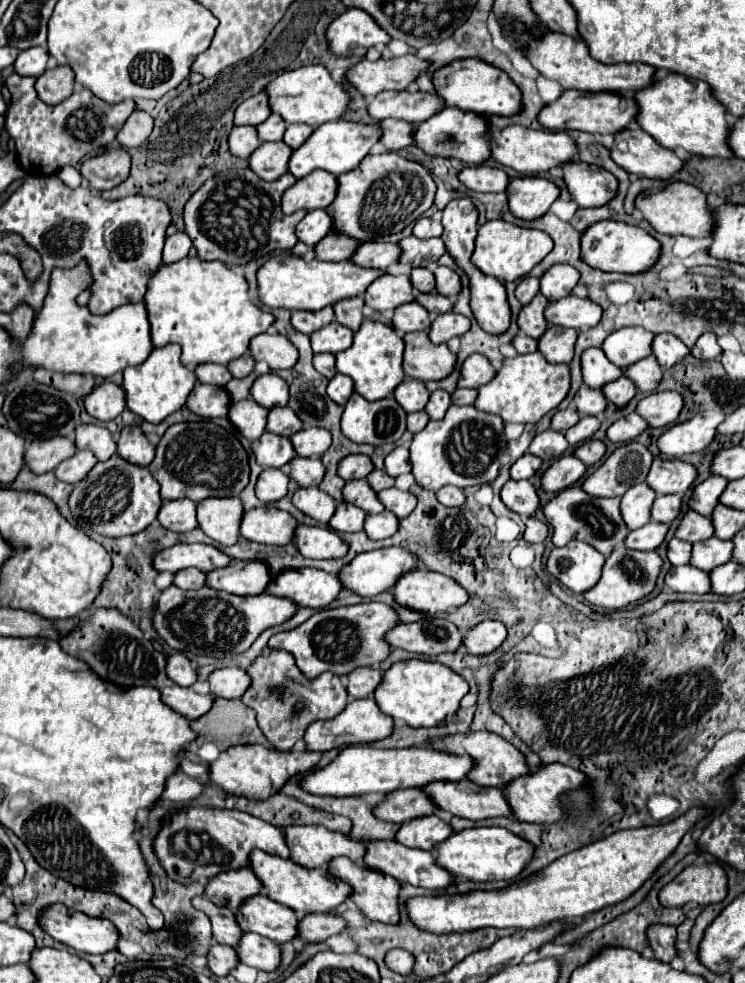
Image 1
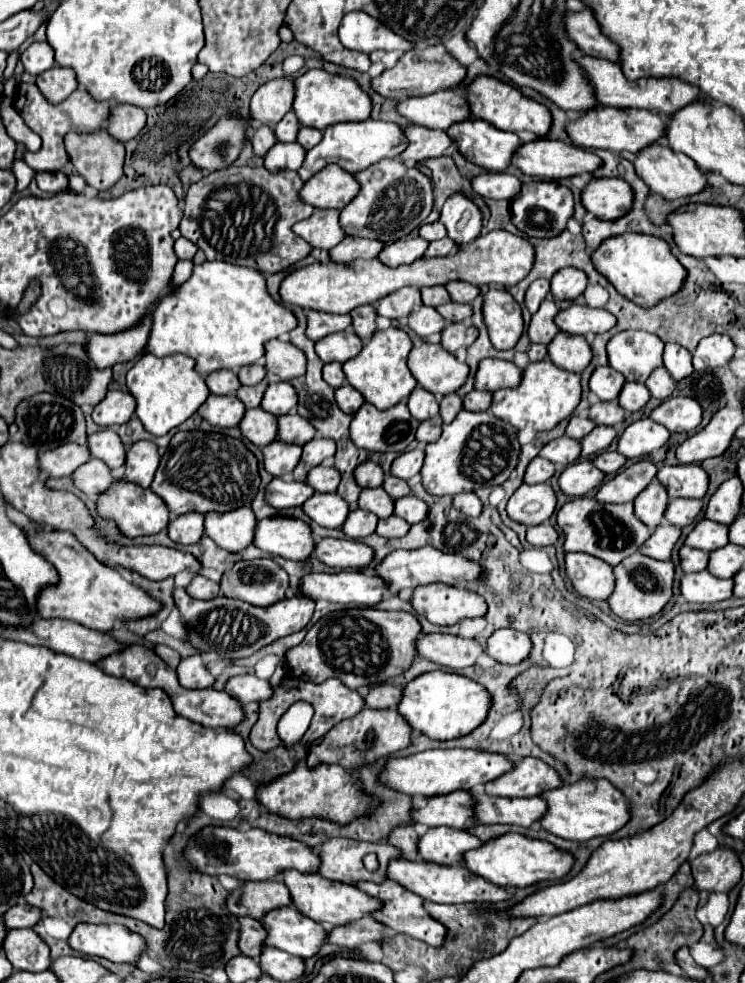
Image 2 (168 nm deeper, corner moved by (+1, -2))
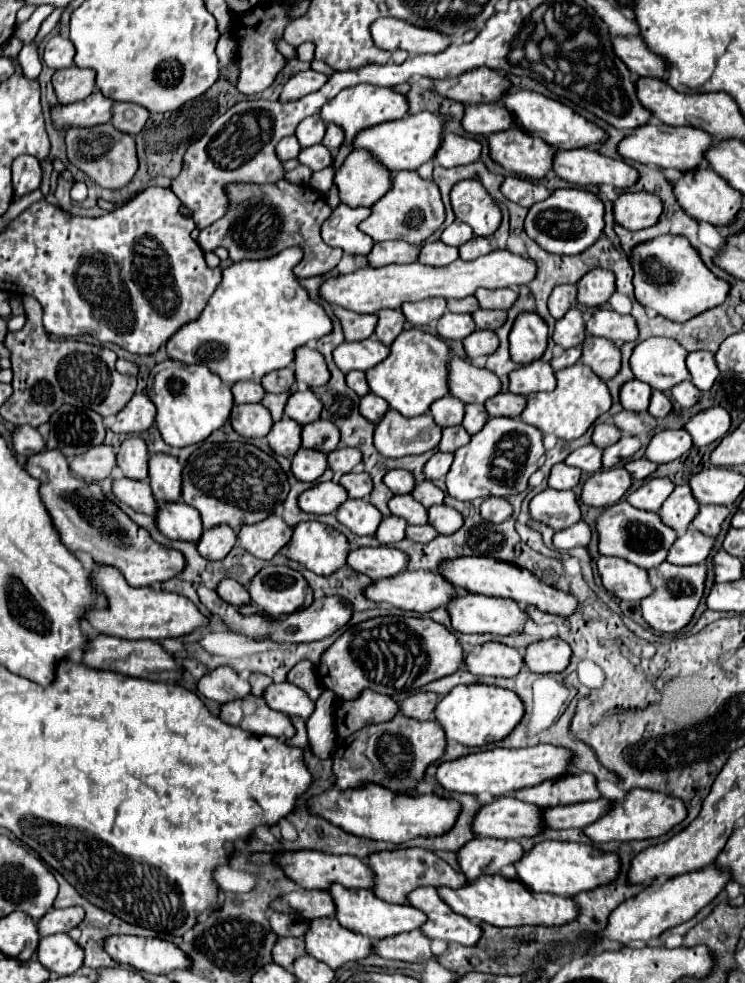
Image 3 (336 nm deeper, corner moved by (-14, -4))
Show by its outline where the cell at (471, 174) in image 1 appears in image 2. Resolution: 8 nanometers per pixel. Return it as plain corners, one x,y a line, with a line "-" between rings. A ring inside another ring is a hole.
483,173
475,177
471,185
481,197
507,199
507,201
511,201
521,189
521,181
509,173

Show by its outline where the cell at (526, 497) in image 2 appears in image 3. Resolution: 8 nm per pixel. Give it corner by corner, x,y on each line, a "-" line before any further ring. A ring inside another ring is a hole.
548,487
540,491
536,497
532,497
528,511
534,521
540,521
552,527
554,531
566,529
580,521
580,507
572,489
558,491

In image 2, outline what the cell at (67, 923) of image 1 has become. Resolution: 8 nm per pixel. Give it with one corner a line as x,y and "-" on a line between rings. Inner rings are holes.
81,923
73,929
69,941
75,951
89,957
103,957
113,963
135,965
139,955
147,951
147,943
141,935
131,933
123,925
89,925

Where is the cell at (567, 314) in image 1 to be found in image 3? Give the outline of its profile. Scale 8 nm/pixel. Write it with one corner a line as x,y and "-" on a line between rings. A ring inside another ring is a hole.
596,309
590,321
586,323
586,333
610,341
626,343
638,337
638,327
632,315
620,315
610,309

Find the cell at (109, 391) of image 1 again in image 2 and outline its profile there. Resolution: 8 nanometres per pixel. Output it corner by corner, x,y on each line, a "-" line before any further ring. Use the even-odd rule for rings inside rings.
109,391
107,397
95,407
93,421
101,427
121,425
131,419
135,413
135,397
123,391

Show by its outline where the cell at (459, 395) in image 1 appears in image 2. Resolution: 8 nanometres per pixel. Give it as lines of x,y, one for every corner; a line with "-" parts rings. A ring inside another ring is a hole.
475,389
469,395
465,395
463,407
467,411
487,411
491,401
493,401
493,393
489,393
489,391
477,391

